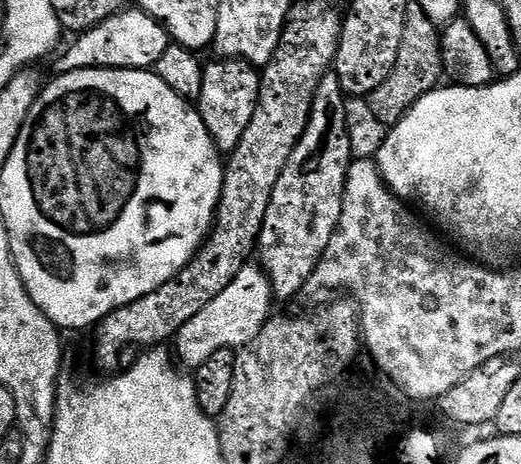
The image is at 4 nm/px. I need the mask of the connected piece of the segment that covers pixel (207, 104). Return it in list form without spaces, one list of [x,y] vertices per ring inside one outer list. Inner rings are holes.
[[[216,61],[204,67],[205,75],[201,85],[199,113],[218,151],[228,156],[235,148],[239,148],[239,140],[243,140],[243,132],[247,132],[247,124],[251,124],[251,116],[255,116],[255,108],[261,91],[261,75],[247,62]]]

